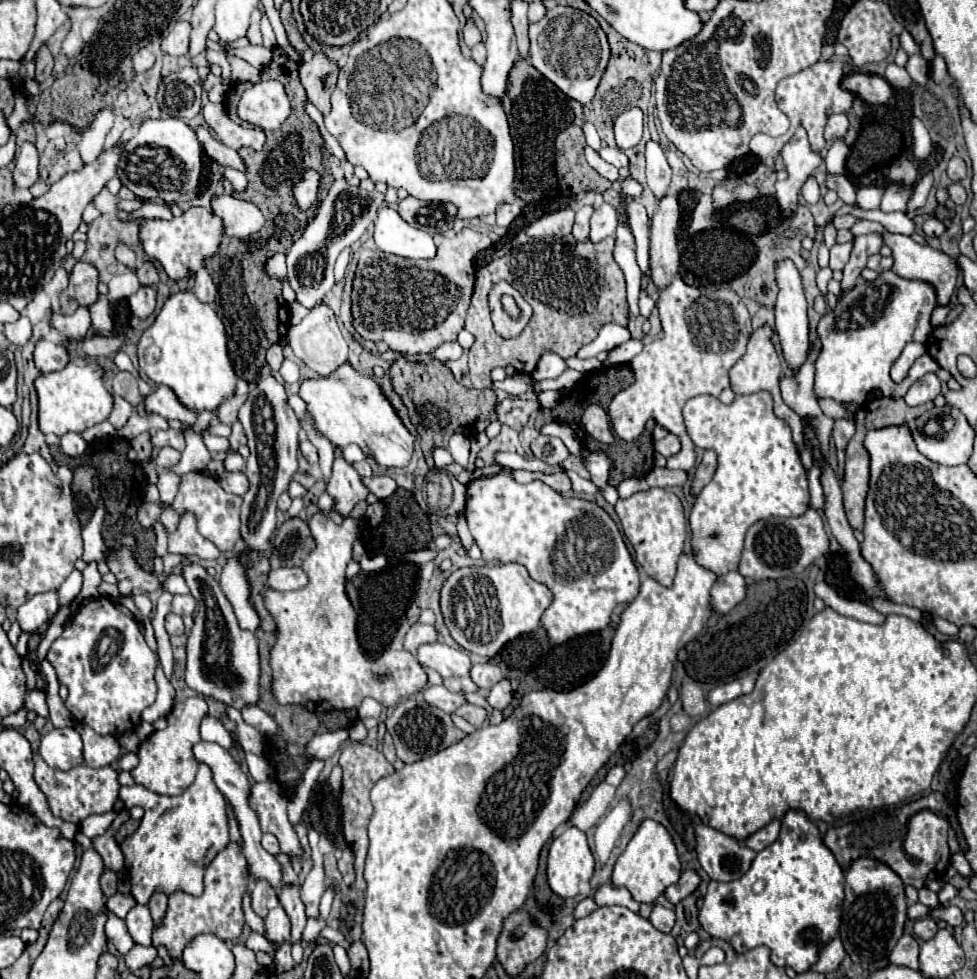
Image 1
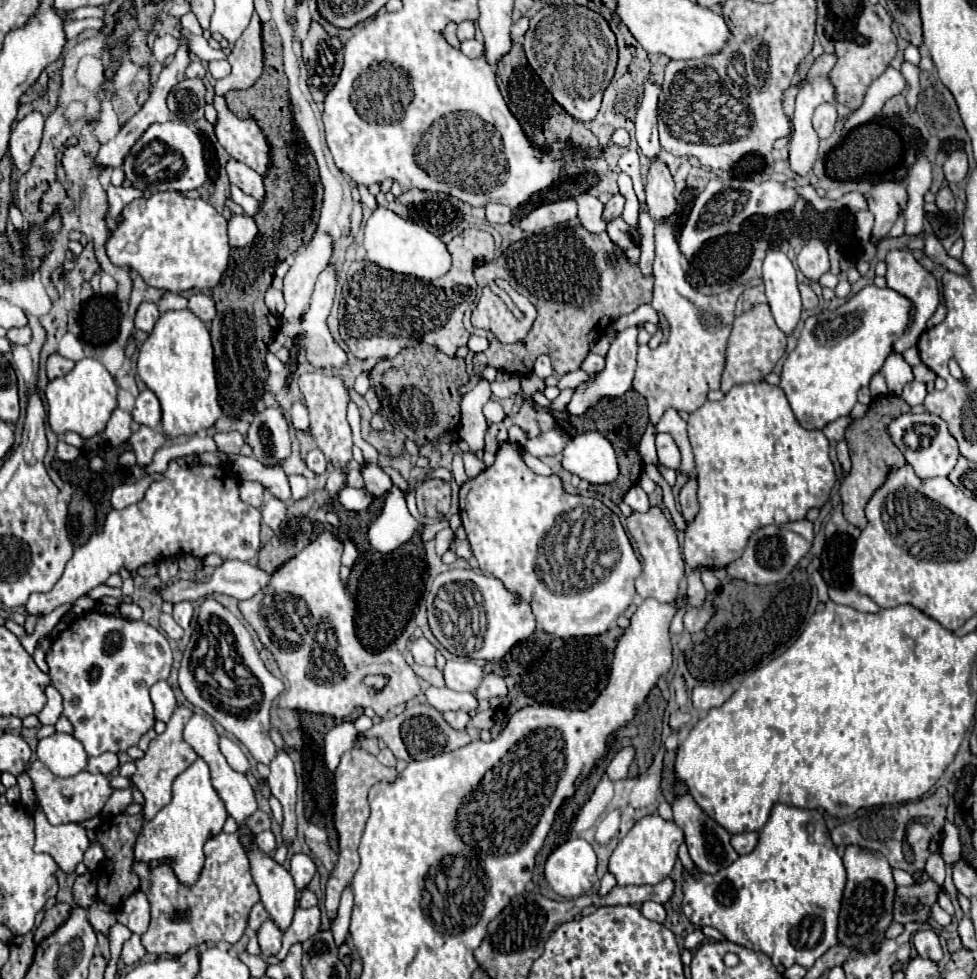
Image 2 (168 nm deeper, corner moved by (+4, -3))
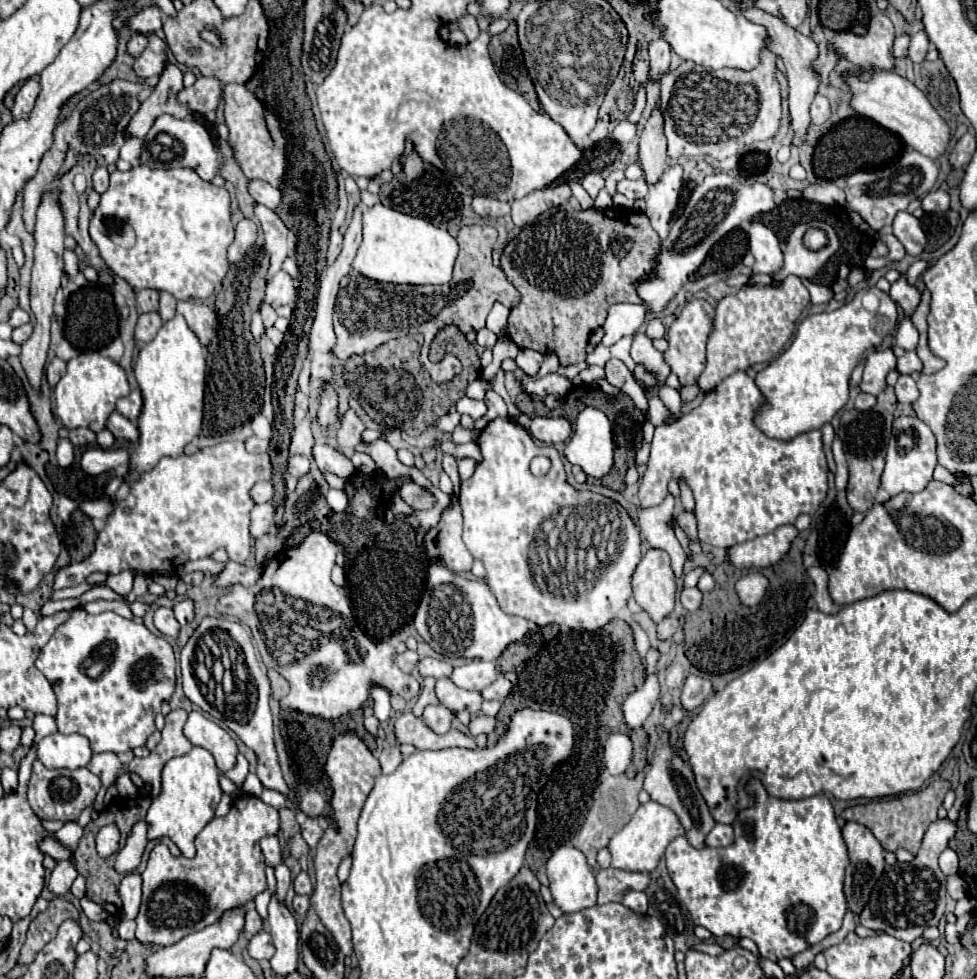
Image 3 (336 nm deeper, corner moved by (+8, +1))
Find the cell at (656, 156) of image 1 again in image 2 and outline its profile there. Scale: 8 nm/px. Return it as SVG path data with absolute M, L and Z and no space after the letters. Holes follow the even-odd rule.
M646 78L644 82L644 100L636 114L636 142L642 150L642 154L652 160L660 154L660 142L658 142L658 130L656 130L656 104L658 104L660 86L652 84L652 80Z

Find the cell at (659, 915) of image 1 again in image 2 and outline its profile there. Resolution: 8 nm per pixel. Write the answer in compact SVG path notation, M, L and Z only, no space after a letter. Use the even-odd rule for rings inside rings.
M644 902L644 904L642 904L642 914L644 914L648 920L654 920L654 922L660 922L660 924L666 922L666 910L664 910L664 906L658 904L658 902Z

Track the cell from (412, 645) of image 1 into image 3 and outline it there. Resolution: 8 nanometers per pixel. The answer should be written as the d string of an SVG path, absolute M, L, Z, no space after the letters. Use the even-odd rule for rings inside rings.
M422 658L418 662L418 672L420 672L422 678L426 678L426 676L444 678L444 676L452 674L452 666L442 662L442 660L436 660L436 658Z

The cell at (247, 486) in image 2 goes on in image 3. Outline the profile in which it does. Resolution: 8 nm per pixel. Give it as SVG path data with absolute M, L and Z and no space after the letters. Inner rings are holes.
M258 482L254 488L252 488L252 498L254 502L270 502L274 496L274 488L272 488L272 482Z

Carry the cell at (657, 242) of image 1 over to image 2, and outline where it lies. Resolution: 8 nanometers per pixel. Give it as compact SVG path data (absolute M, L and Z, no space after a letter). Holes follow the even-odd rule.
M652 160L646 184L646 206L652 220L662 222L664 218L674 218L678 202L674 196L674 180L668 166L660 160Z

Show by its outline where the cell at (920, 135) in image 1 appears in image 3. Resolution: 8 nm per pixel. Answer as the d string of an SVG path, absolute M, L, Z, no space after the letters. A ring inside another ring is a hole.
M908 212L896 214L896 218L892 222L892 230L894 230L894 236L900 240L900 244L904 246L906 254L918 256L924 250L926 234L922 232L920 222L912 214L908 214Z

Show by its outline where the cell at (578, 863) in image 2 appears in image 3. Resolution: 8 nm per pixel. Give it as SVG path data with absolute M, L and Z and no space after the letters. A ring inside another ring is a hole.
M558 848L546 864L552 902L564 914L580 912L584 908L596 906L596 878L584 858L576 848Z

